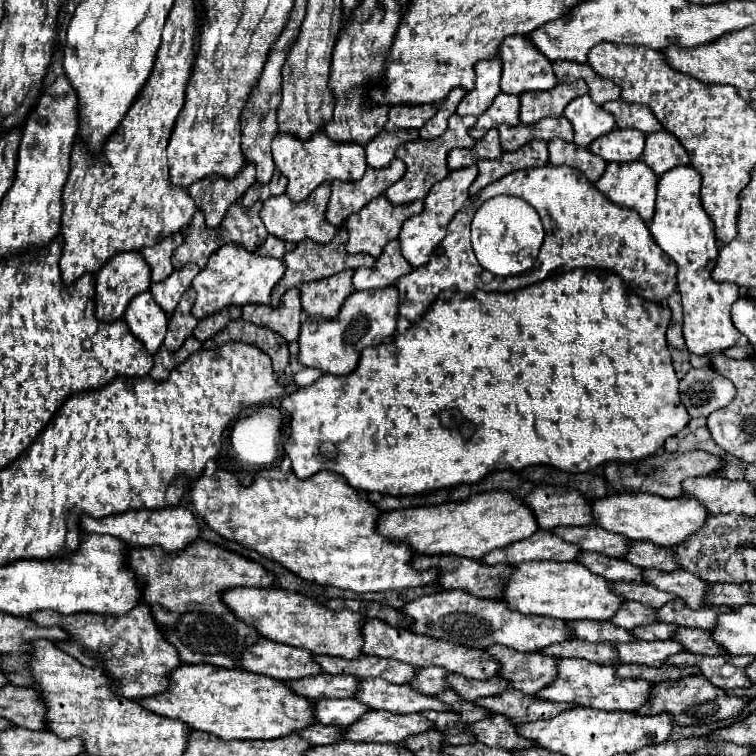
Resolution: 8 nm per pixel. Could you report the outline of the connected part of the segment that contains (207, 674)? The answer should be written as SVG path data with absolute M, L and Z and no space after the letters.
M181 664L169 674L169 690L135 702L153 714L181 720L189 728L209 732L221 740L281 738L315 724L311 702L297 696L283 682L241 668L229 670L209 664Z

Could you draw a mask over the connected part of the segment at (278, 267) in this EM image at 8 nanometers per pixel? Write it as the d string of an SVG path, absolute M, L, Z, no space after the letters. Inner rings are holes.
M237 244L221 246L217 252L209 256L207 266L195 276L193 288L197 292L197 300L193 304L195 318L207 318L217 310L223 310L229 304L245 306L245 304L269 304L273 286L285 274L285 262L271 256L259 256L255 252L239 248Z

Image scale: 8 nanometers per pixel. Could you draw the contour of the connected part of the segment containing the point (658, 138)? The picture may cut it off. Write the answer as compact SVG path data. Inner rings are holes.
M667 130L647 134L645 140L645 150L643 150L643 160L645 164L657 174L665 174L667 170L675 166L685 166L689 164L689 156L681 142Z

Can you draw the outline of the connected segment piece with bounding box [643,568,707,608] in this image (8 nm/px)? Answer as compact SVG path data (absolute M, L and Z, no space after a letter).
M647 568L643 570L643 580L645 584L655 586L657 590L675 594L689 608L701 608L701 598L705 596L705 590L707 590L705 582L701 582L699 578L693 578L693 574L685 574L685 570L663 572L655 568Z

